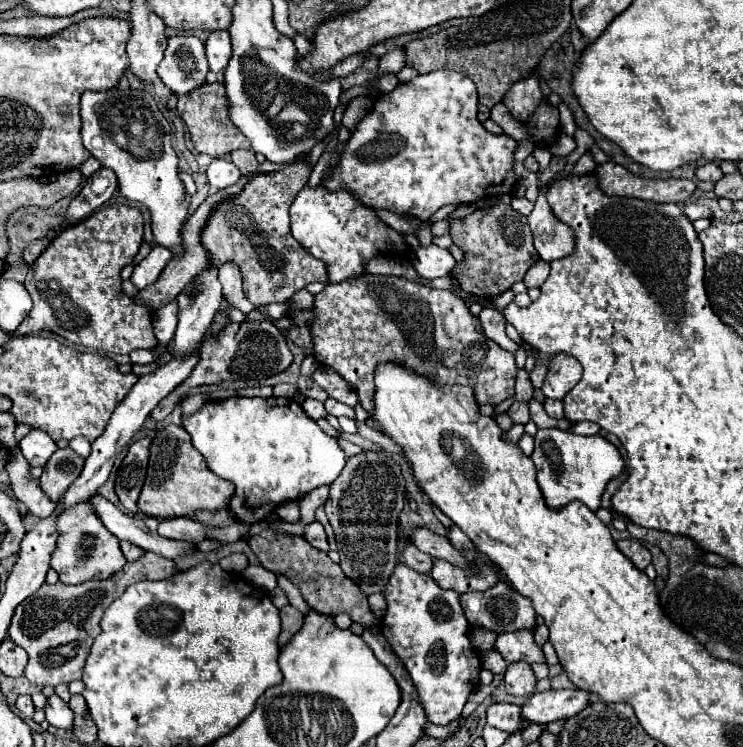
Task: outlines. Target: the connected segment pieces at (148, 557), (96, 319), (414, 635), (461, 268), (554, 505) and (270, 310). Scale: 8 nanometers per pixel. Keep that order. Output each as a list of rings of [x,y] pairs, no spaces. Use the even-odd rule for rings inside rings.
[[[145,552],[145,556],[135,562],[127,562],[107,580],[91,580],[77,586],[67,586],[63,582],[45,582],[35,594],[19,604],[9,626],[9,638],[17,646],[25,648],[29,656],[29,664],[25,668],[27,680],[37,686],[57,686],[61,682],[69,684],[73,680],[81,680],[87,648],[91,648],[95,636],[99,634],[99,620],[103,618],[107,606],[115,598],[119,598],[127,586],[141,580],[163,580],[173,576],[175,572],[177,570],[171,560],[153,552]]]
[[[111,204],[93,212],[77,226],[63,230],[27,270],[23,284],[31,294],[33,308],[15,334],[49,330],[73,344],[113,354],[155,348],[151,308],[135,304],[121,288],[121,270],[139,252],[143,228],[145,220],[139,208]]]
[[[397,564],[387,588],[385,588],[385,600],[387,600],[387,612],[381,620],[381,632],[391,644],[393,652],[401,658],[403,666],[407,668],[423,710],[427,712],[427,720],[433,724],[447,726],[449,722],[457,720],[467,696],[479,686],[479,672],[481,672],[481,660],[479,654],[473,650],[469,642],[469,624],[463,616],[463,608],[459,604],[459,594],[451,590],[441,590],[435,580],[427,574],[419,574],[405,564]]]
[[[503,196],[497,206],[475,210],[473,214],[451,222],[451,238],[463,250],[463,262],[453,268],[453,276],[465,292],[477,298],[495,298],[507,292],[511,284],[523,280],[525,272],[539,260],[539,254],[533,250],[527,216],[513,210],[509,200],[509,196]]]
[[[547,428],[535,434],[535,450],[531,460],[537,468],[537,482],[545,504],[551,510],[561,510],[569,502],[577,500],[595,512],[607,484],[623,472],[623,458],[619,450],[603,436],[577,436],[559,428]]]
[[[271,303],[265,306],[265,311],[272,319],[278,320],[287,315],[288,305],[285,303]]]

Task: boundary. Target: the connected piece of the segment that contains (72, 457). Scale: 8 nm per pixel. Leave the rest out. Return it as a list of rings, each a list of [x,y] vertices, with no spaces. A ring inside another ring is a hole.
[[[69,446],[55,450],[53,456],[47,460],[47,464],[43,466],[43,474],[41,474],[43,492],[53,502],[57,502],[67,492],[71,482],[79,478],[83,464],[85,460],[79,454],[75,454]]]

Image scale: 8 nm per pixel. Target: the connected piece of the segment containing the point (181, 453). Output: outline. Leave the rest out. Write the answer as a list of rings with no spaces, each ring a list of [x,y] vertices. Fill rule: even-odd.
[[[169,424],[163,430],[157,430],[149,450],[151,454],[149,454],[147,478],[137,502],[141,512],[159,518],[159,516],[185,516],[201,508],[207,510],[227,508],[233,494],[233,484],[215,476],[209,470],[205,458],[195,450],[183,426]]]

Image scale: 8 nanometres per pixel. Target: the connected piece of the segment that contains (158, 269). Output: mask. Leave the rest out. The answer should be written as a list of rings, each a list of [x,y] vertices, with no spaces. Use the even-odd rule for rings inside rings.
[[[153,246],[153,250],[149,252],[149,256],[145,260],[141,260],[135,270],[133,270],[133,276],[131,276],[131,282],[143,290],[145,286],[153,284],[159,274],[163,272],[163,268],[167,266],[167,262],[171,260],[171,250],[165,248],[165,246]]]

